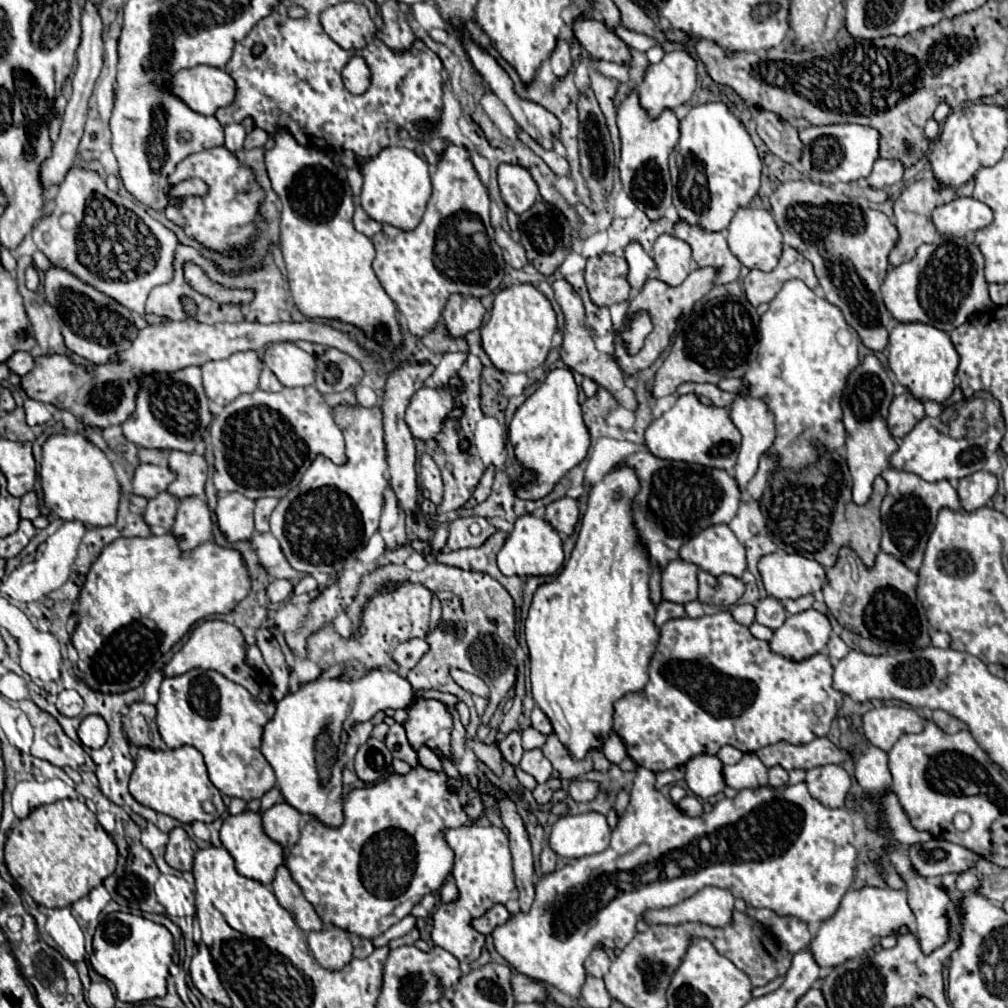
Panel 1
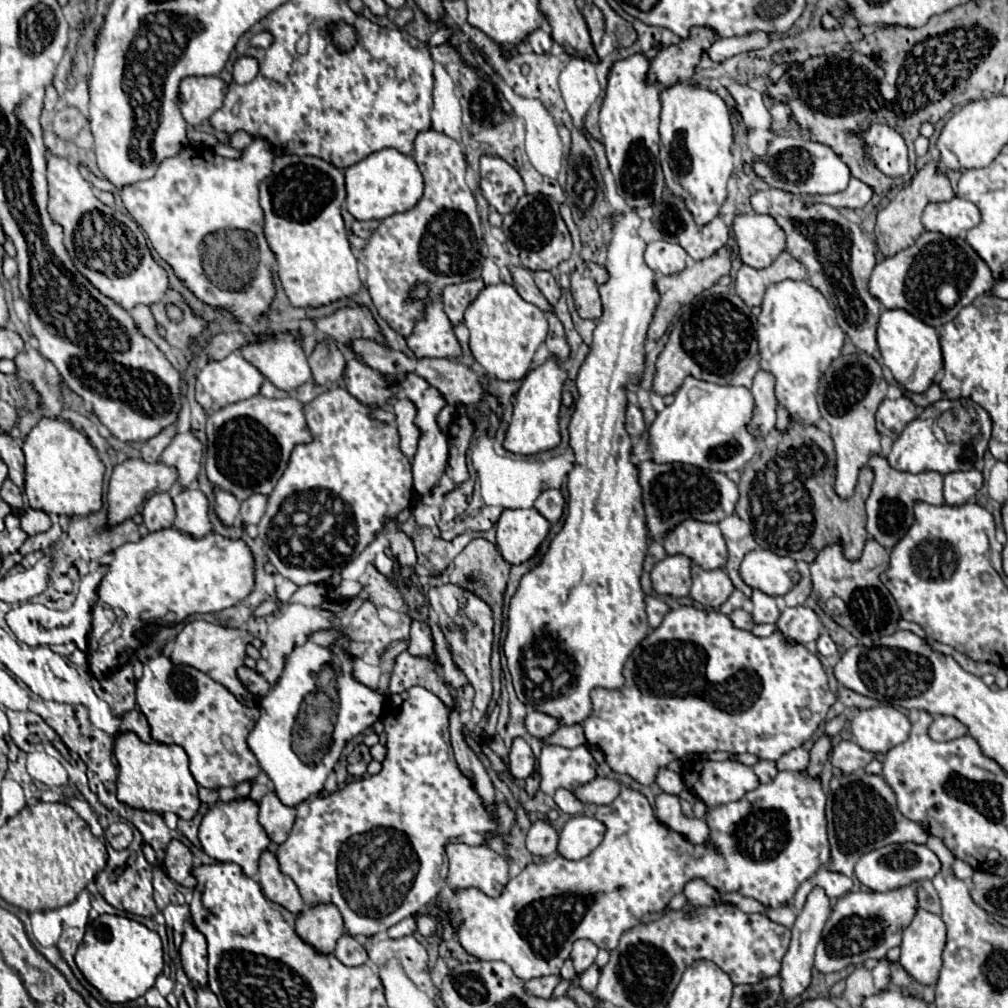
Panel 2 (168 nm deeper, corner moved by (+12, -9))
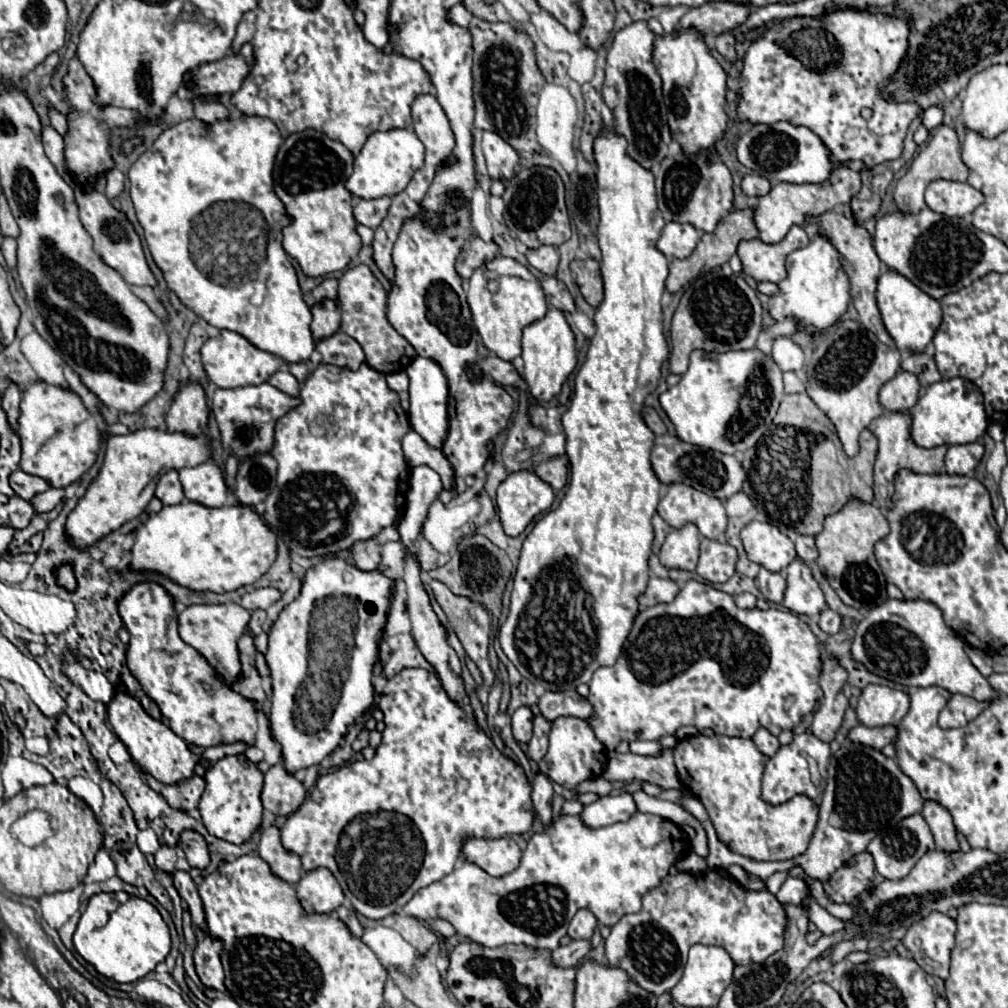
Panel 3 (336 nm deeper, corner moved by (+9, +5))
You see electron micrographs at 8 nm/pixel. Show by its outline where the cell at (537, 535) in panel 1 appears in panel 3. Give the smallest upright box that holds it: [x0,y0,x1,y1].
[497,470,555,536]

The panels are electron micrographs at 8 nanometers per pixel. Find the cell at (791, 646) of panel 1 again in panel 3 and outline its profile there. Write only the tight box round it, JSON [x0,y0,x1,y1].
[783,556,827,614]

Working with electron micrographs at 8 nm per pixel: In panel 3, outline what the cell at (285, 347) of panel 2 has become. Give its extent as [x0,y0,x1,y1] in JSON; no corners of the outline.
[127,114,315,362]

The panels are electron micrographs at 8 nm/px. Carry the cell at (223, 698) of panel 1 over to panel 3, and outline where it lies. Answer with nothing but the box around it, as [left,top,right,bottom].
[117,582,257,746]

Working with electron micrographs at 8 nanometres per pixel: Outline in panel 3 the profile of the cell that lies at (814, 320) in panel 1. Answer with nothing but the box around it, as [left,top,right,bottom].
[769,234,849,348]

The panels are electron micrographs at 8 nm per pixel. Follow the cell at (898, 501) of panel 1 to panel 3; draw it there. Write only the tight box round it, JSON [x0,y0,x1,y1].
[869,412,947,510]

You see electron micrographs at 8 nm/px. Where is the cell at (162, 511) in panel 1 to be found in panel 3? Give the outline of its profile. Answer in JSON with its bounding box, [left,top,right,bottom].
[155,470,183,504]

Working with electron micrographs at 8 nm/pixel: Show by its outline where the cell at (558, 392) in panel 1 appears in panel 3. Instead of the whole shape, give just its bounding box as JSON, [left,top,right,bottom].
[523,308,577,402]

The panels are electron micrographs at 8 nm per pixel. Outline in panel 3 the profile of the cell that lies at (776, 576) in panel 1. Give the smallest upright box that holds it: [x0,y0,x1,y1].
[741,520,795,572]

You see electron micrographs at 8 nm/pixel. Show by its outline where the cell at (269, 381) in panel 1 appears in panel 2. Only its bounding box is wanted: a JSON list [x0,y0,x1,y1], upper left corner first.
[260,380,288,398]

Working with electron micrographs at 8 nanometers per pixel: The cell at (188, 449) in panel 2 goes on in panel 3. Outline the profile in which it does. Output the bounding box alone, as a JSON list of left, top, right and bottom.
[167,380,209,436]

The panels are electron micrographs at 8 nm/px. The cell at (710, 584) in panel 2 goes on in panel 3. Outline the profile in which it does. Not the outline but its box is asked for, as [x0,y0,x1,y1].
[697,540,737,584]

